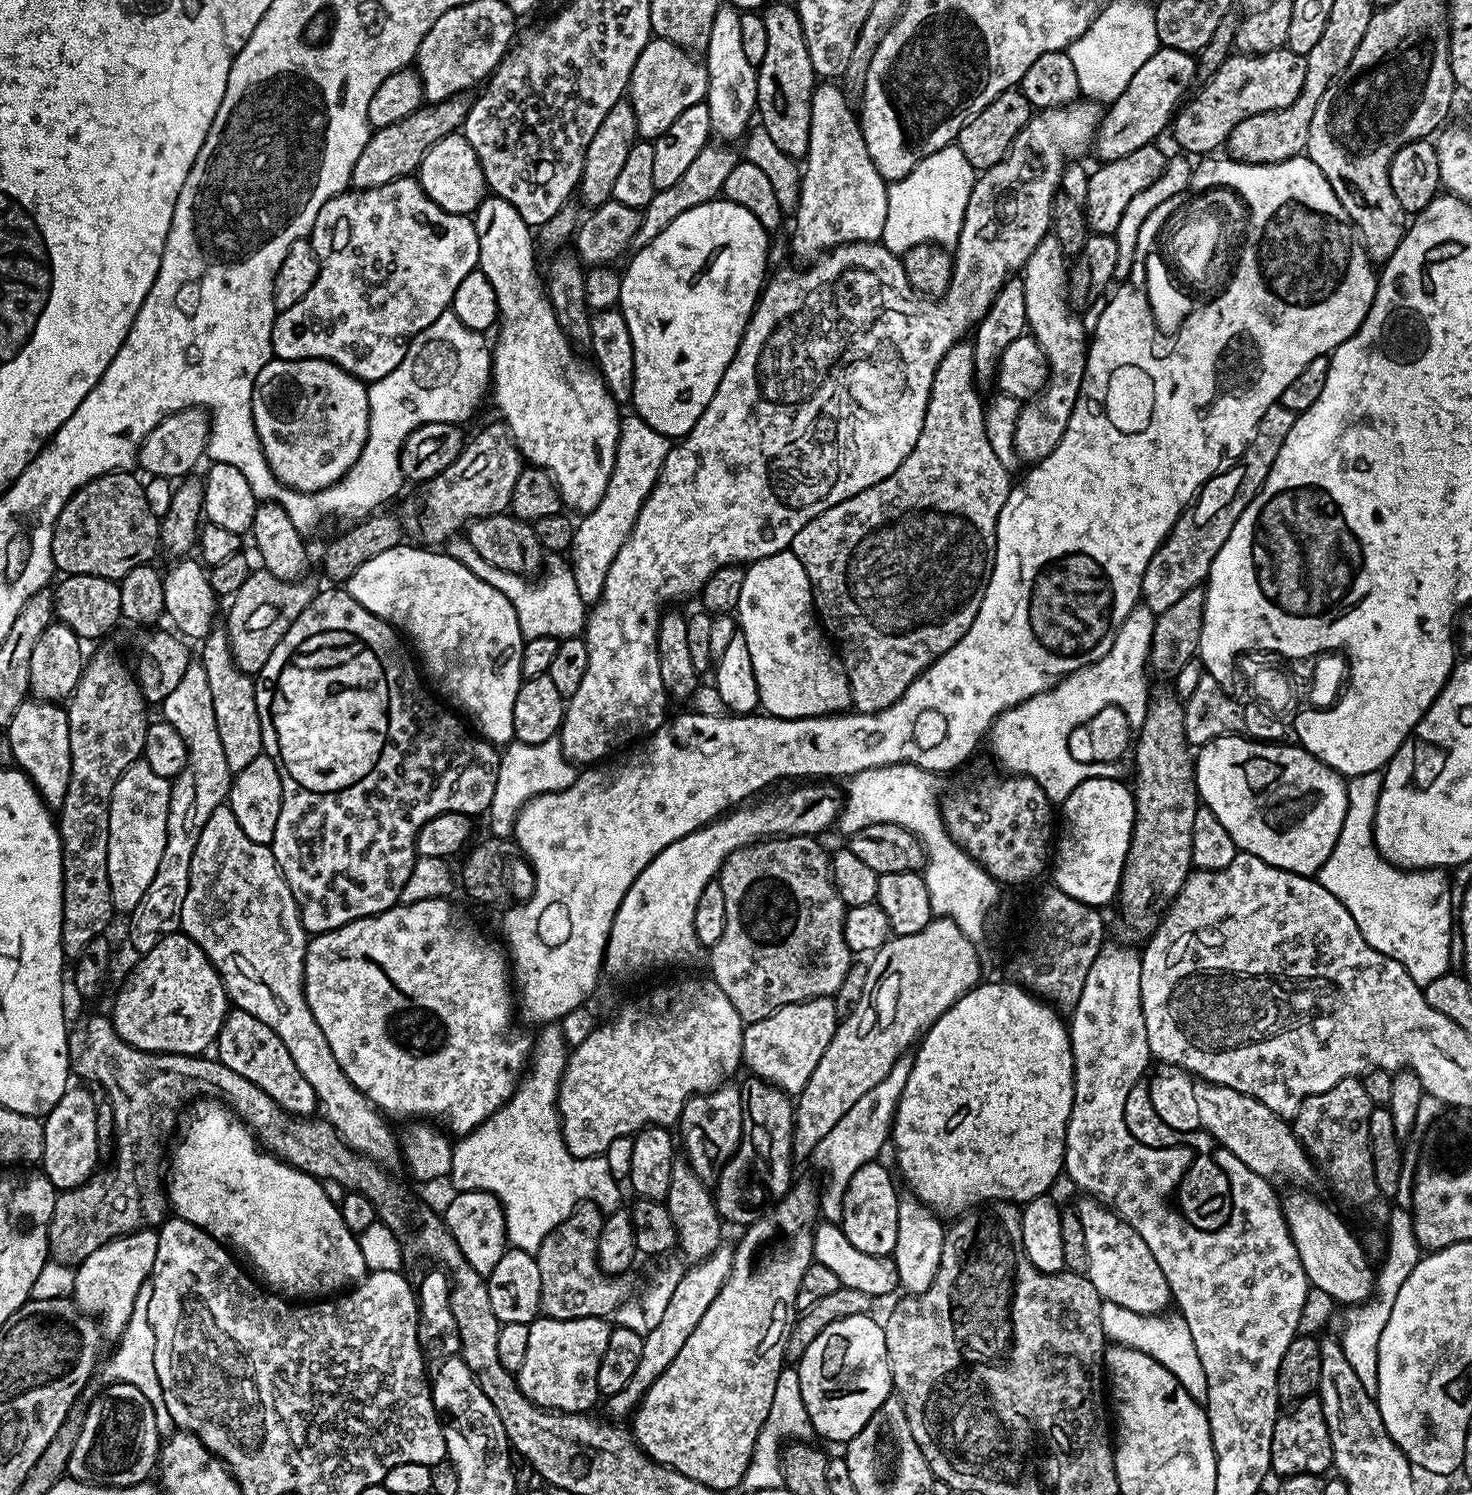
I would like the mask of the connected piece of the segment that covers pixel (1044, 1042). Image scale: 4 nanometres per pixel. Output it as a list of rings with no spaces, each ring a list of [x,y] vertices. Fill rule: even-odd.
[[[981,982],[972,988],[942,1018],[933,1022],[919,1041],[912,1056],[910,1078],[896,1106],[896,1116],[892,1119],[890,1133],[891,1147],[896,1147],[896,1168],[899,1179],[909,1193],[923,1207],[933,1211],[941,1218],[955,1218],[970,1208],[989,1202],[1027,1202],[1051,1193],[1052,1183],[1064,1172],[1064,1147],[1070,1110],[1074,1102],[1074,1066],[1072,1065],[1072,1037],[1069,1029],[1051,1004],[1027,992],[1025,988],[1011,982],[987,984]]]

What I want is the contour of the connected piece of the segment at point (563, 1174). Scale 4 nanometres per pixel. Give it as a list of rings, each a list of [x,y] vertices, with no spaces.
[[[559,1023],[546,1024],[537,1031],[540,1033],[535,1033],[530,1063],[520,1083],[516,1086],[516,1093],[514,1093],[514,1095],[511,1096],[495,1114],[490,1118],[486,1118],[477,1126],[477,1128],[468,1133],[467,1136],[459,1137],[459,1139],[455,1141],[452,1149],[452,1171],[450,1173],[450,1181],[452,1180],[453,1189],[455,1189],[456,1192],[489,1192],[490,1194],[494,1194],[498,1198],[498,1202],[504,1208],[509,1245],[513,1248],[521,1248],[523,1252],[532,1252],[534,1248],[534,1240],[532,1244],[532,1208],[536,1212],[541,1212],[546,1219],[552,1220],[551,1222],[556,1222],[571,1214],[577,1206],[585,1202],[596,1204],[600,1207],[600,1211],[605,1214],[615,1212],[622,1204],[622,1200],[620,1200],[621,1185],[610,1174],[610,1166],[606,1166],[603,1155],[591,1156],[590,1158],[572,1156],[564,1141],[564,1135],[560,1132],[560,1109],[556,1106],[556,1095],[560,1092],[560,1083],[564,1077],[564,1068],[568,1065],[568,1058],[570,1055],[570,1043],[568,1044],[568,1040],[564,1037],[564,1032],[560,1027],[561,1025]]]

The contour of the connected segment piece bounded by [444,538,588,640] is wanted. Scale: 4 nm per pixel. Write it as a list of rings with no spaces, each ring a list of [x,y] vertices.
[[[453,538],[447,541],[444,550],[448,556],[462,562],[476,578],[482,578],[484,582],[501,591],[510,600],[518,617],[518,626],[524,640],[536,637],[563,638],[583,635],[584,627],[587,624],[588,606],[580,597],[573,570],[563,555],[549,553],[545,557],[544,572],[547,574],[538,587],[528,582],[529,579],[521,573],[504,571],[492,566],[490,562],[478,554],[478,550],[474,550],[470,546],[466,538]]]

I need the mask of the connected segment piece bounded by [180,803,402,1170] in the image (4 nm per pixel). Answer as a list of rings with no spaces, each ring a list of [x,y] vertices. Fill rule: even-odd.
[[[227,803],[220,804],[210,818],[206,818],[206,826],[202,826],[202,834],[198,838],[198,846],[194,846],[194,858],[190,858],[190,886],[186,890],[186,902],[182,902],[180,928],[202,946],[206,958],[218,970],[224,988],[228,991],[229,1001],[241,1008],[246,1014],[254,1014],[258,1022],[266,1022],[274,1034],[285,1043],[290,1058],[301,1071],[310,1086],[314,1086],[316,1103],[323,1119],[334,1126],[334,1130],[355,1152],[361,1152],[375,1164],[385,1170],[401,1167],[402,1148],[398,1138],[388,1129],[389,1121],[371,1104],[362,1093],[353,1086],[350,1078],[342,1074],[342,1066],[338,1066],[336,1052],[330,1050],[322,1028],[314,1021],[310,1006],[304,993],[304,955],[308,949],[309,933],[300,924],[300,911],[294,902],[294,894],[290,894],[290,886],[274,858],[271,847],[258,842],[250,842],[242,826],[238,826],[238,818],[234,818],[234,810]]]

